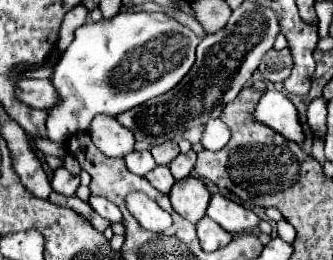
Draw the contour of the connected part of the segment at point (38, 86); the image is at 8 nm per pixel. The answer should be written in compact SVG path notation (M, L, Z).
M21 80L17 82L17 98L33 108L51 108L59 102L59 96L49 80Z

